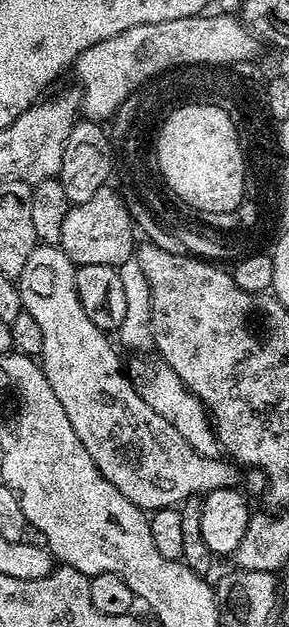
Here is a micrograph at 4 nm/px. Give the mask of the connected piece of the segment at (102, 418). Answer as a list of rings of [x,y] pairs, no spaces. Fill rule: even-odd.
[[[37,244],[31,255],[27,255],[27,264],[19,278],[19,288],[22,310],[30,313],[43,331],[43,351],[39,364],[47,375],[47,383],[51,383],[51,391],[55,391],[59,403],[63,403],[63,411],[67,411],[67,419],[71,419],[71,427],[75,435],[79,435],[79,443],[87,447],[87,455],[91,455],[95,467],[99,467],[107,483],[111,483],[119,495],[141,509],[152,511],[172,509],[191,497],[238,484],[238,470],[232,464],[199,455],[189,446],[187,439],[183,439],[183,435],[179,435],[179,431],[171,427],[163,415],[159,415],[159,411],[152,409],[137,394],[123,368],[123,361],[121,365],[112,343],[105,338],[108,337],[106,330],[95,327],[95,323],[87,319],[87,311],[83,311],[83,303],[79,303],[79,291],[75,291],[75,266],[61,248]]]

